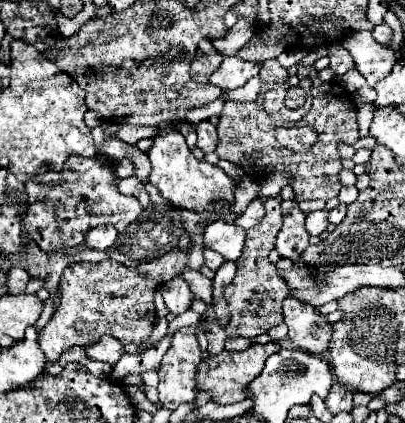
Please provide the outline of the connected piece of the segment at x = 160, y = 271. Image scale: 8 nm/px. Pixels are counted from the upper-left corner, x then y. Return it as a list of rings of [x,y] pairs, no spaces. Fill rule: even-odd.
[[[179,247],[149,261],[149,263],[139,263],[135,267],[127,267],[119,261],[107,259],[101,263],[75,263],[69,265],[61,277],[59,283],[59,291],[61,291],[61,303],[57,305],[55,315],[51,317],[51,321],[39,331],[37,335],[37,345],[41,347],[41,351],[45,353],[45,369],[53,363],[59,361],[61,353],[67,351],[73,345],[81,345],[87,347],[91,341],[101,339],[103,335],[111,335],[115,339],[119,339],[121,343],[143,343],[149,339],[149,333],[157,321],[155,315],[155,303],[153,303],[153,293],[155,287],[163,281],[173,279],[175,275],[179,275],[179,271],[187,265],[189,261],[189,251],[181,251]]]

